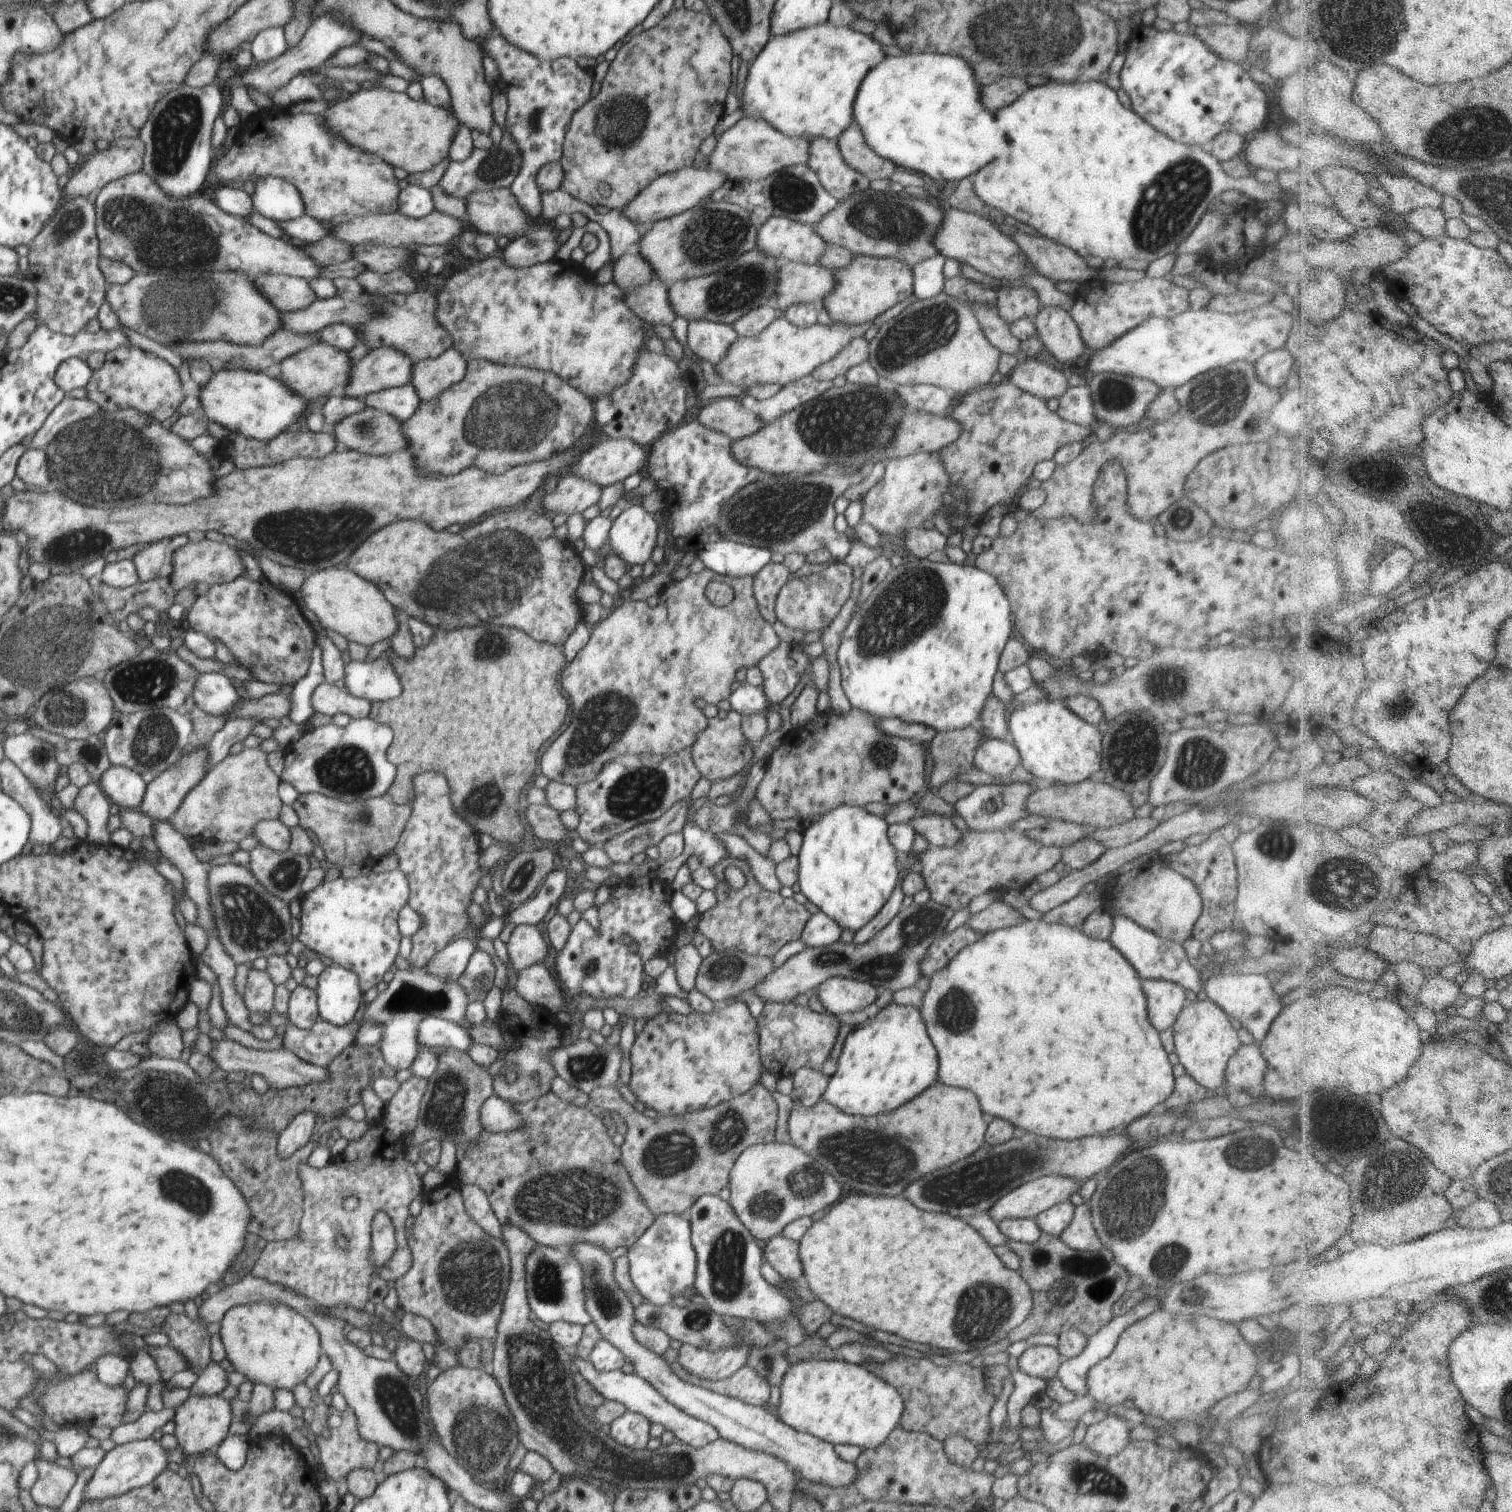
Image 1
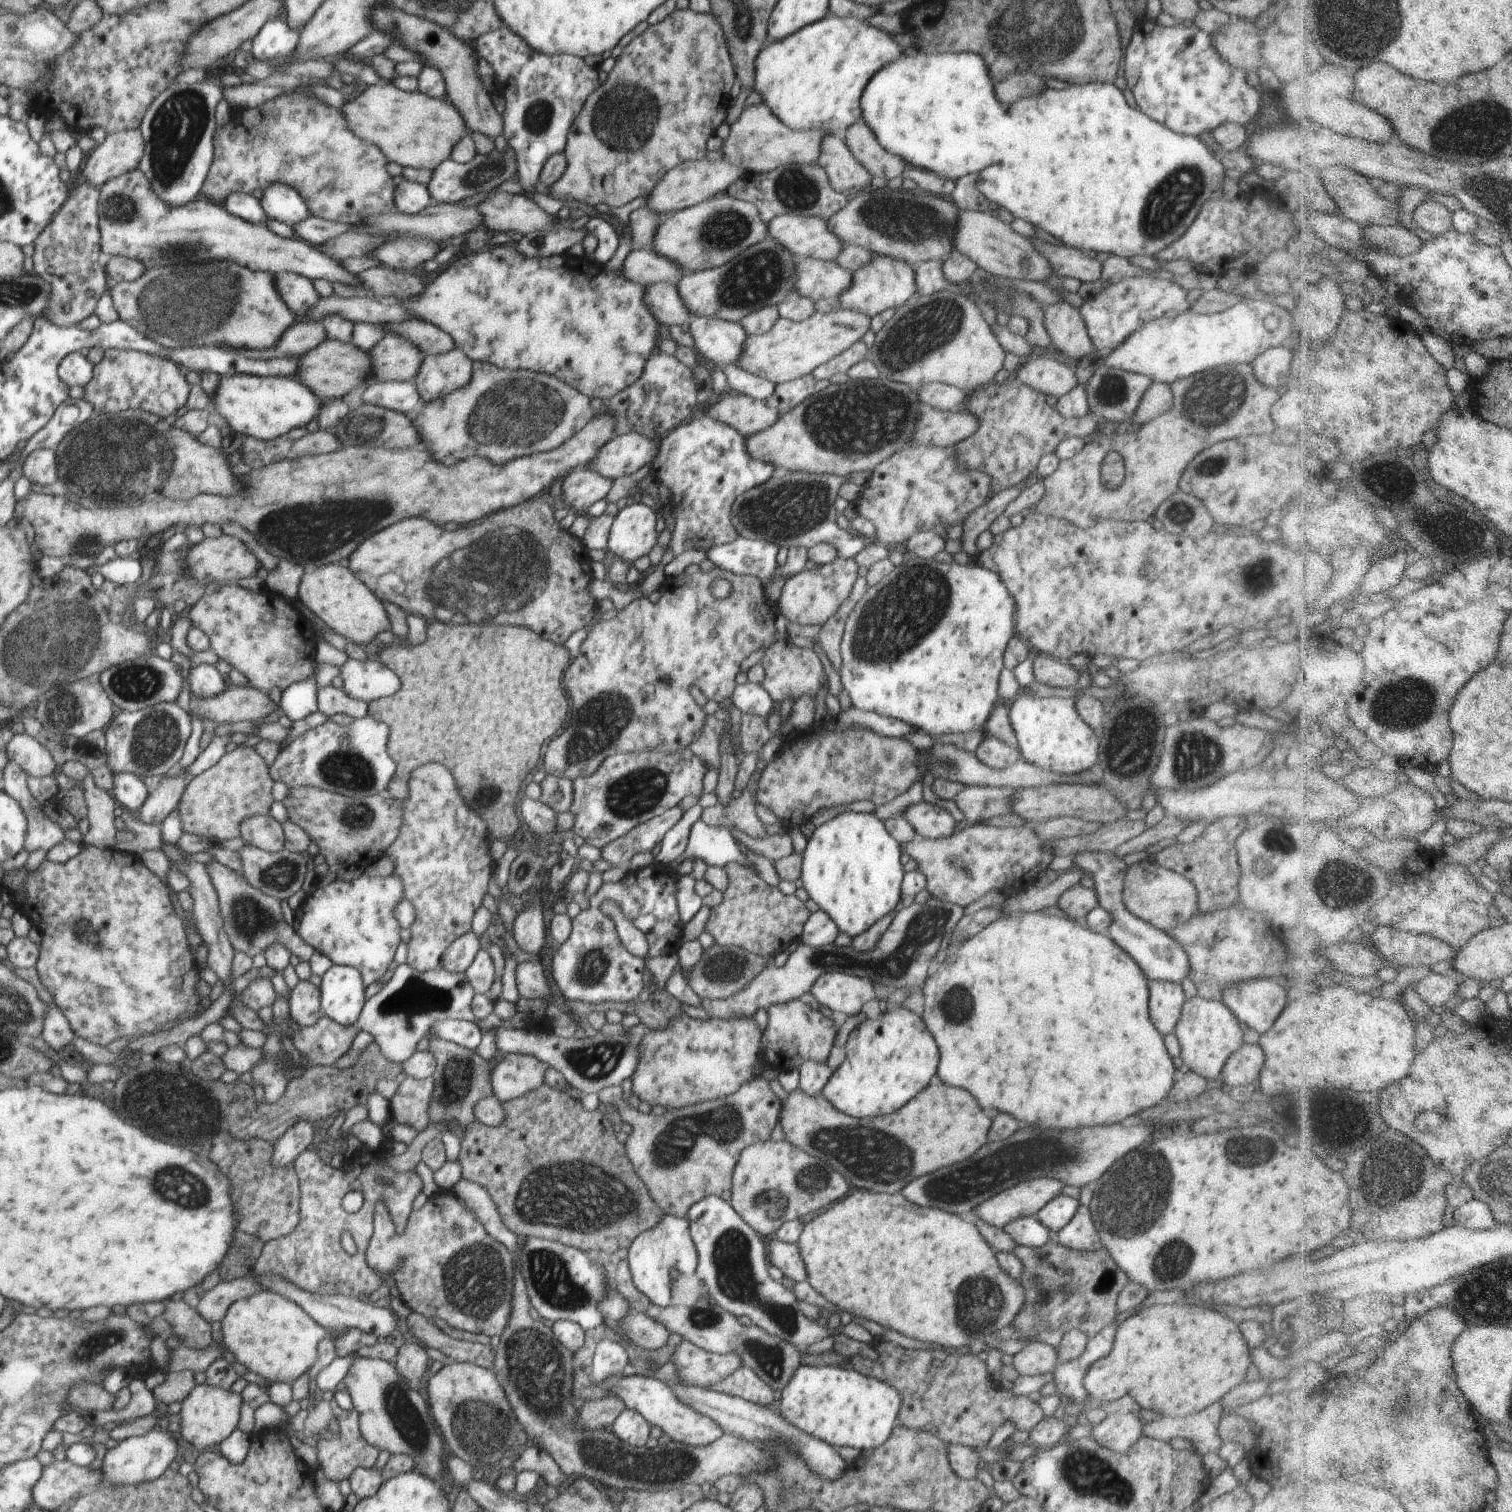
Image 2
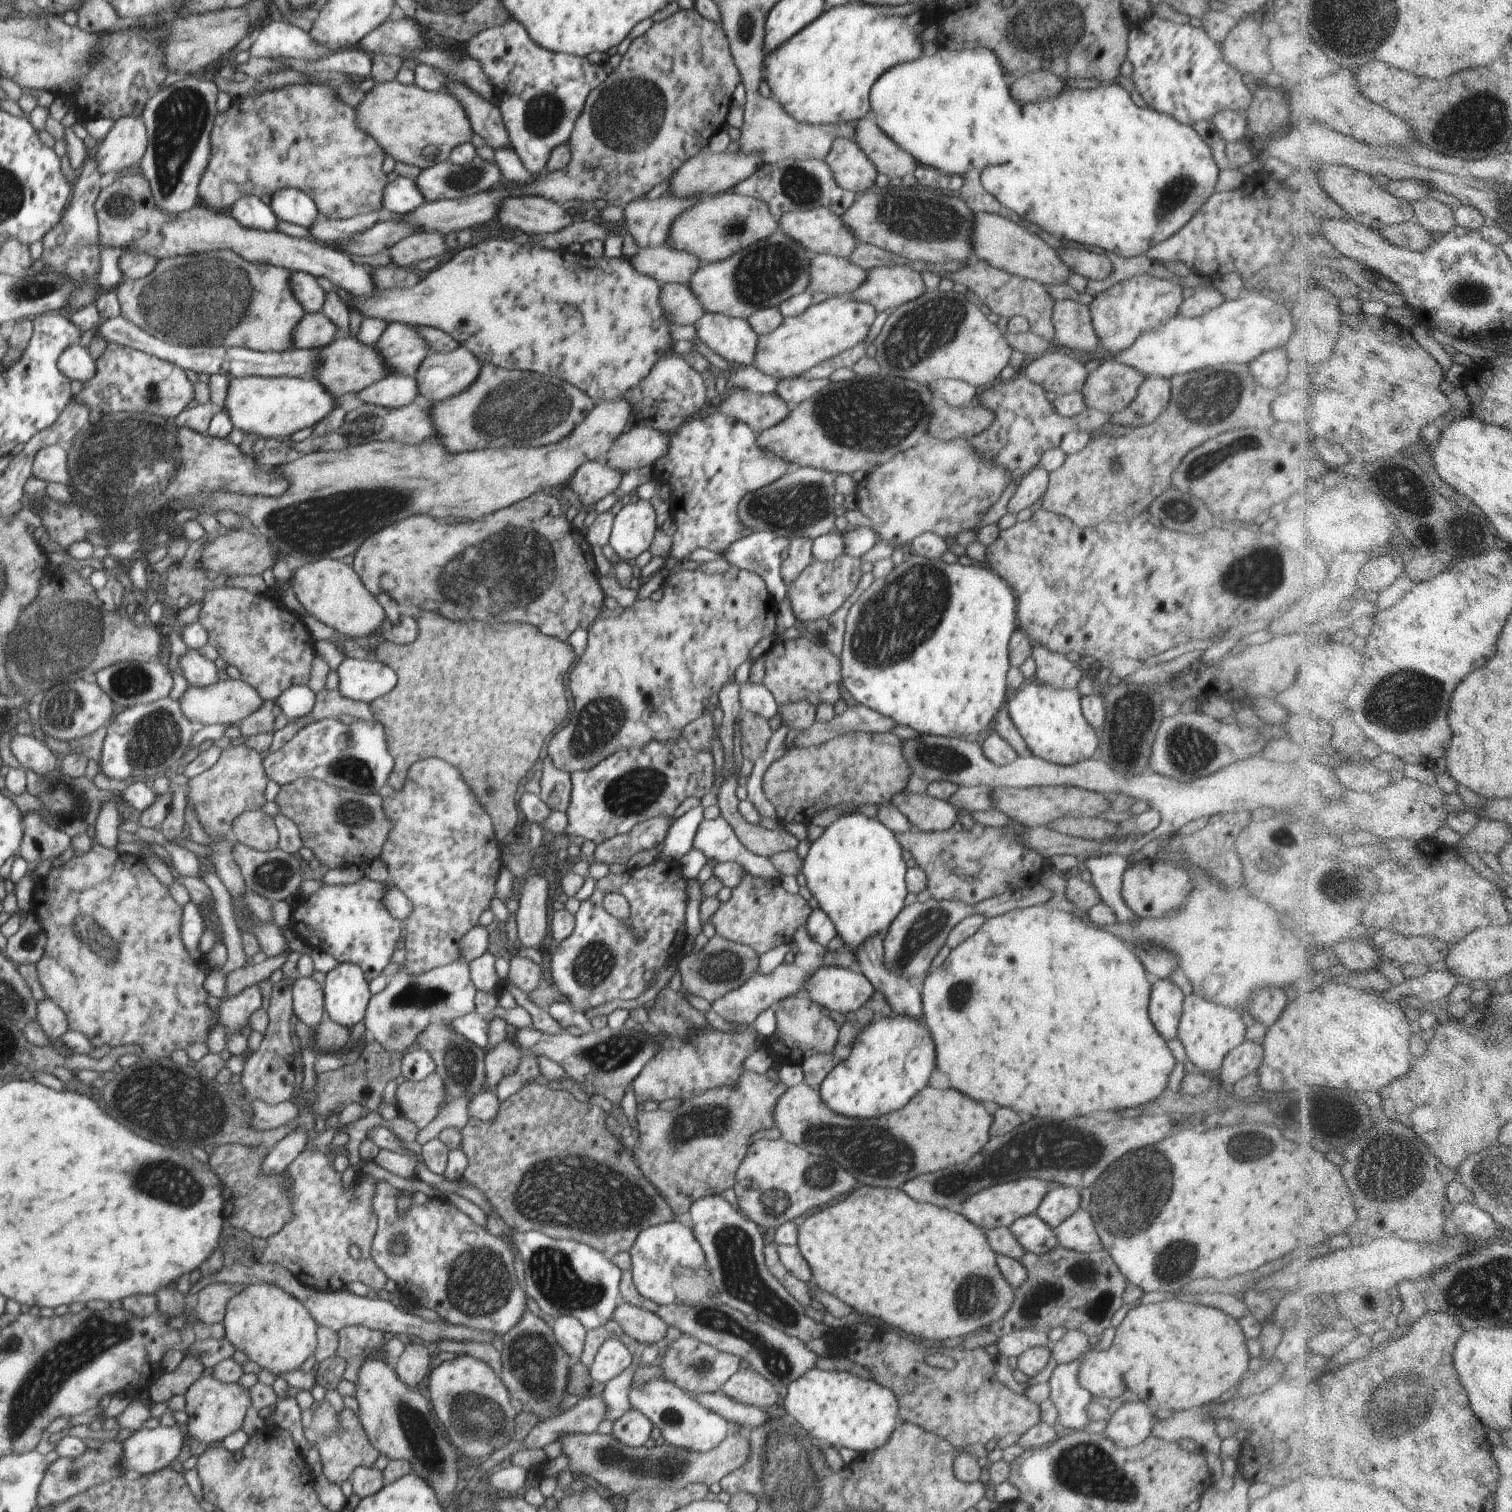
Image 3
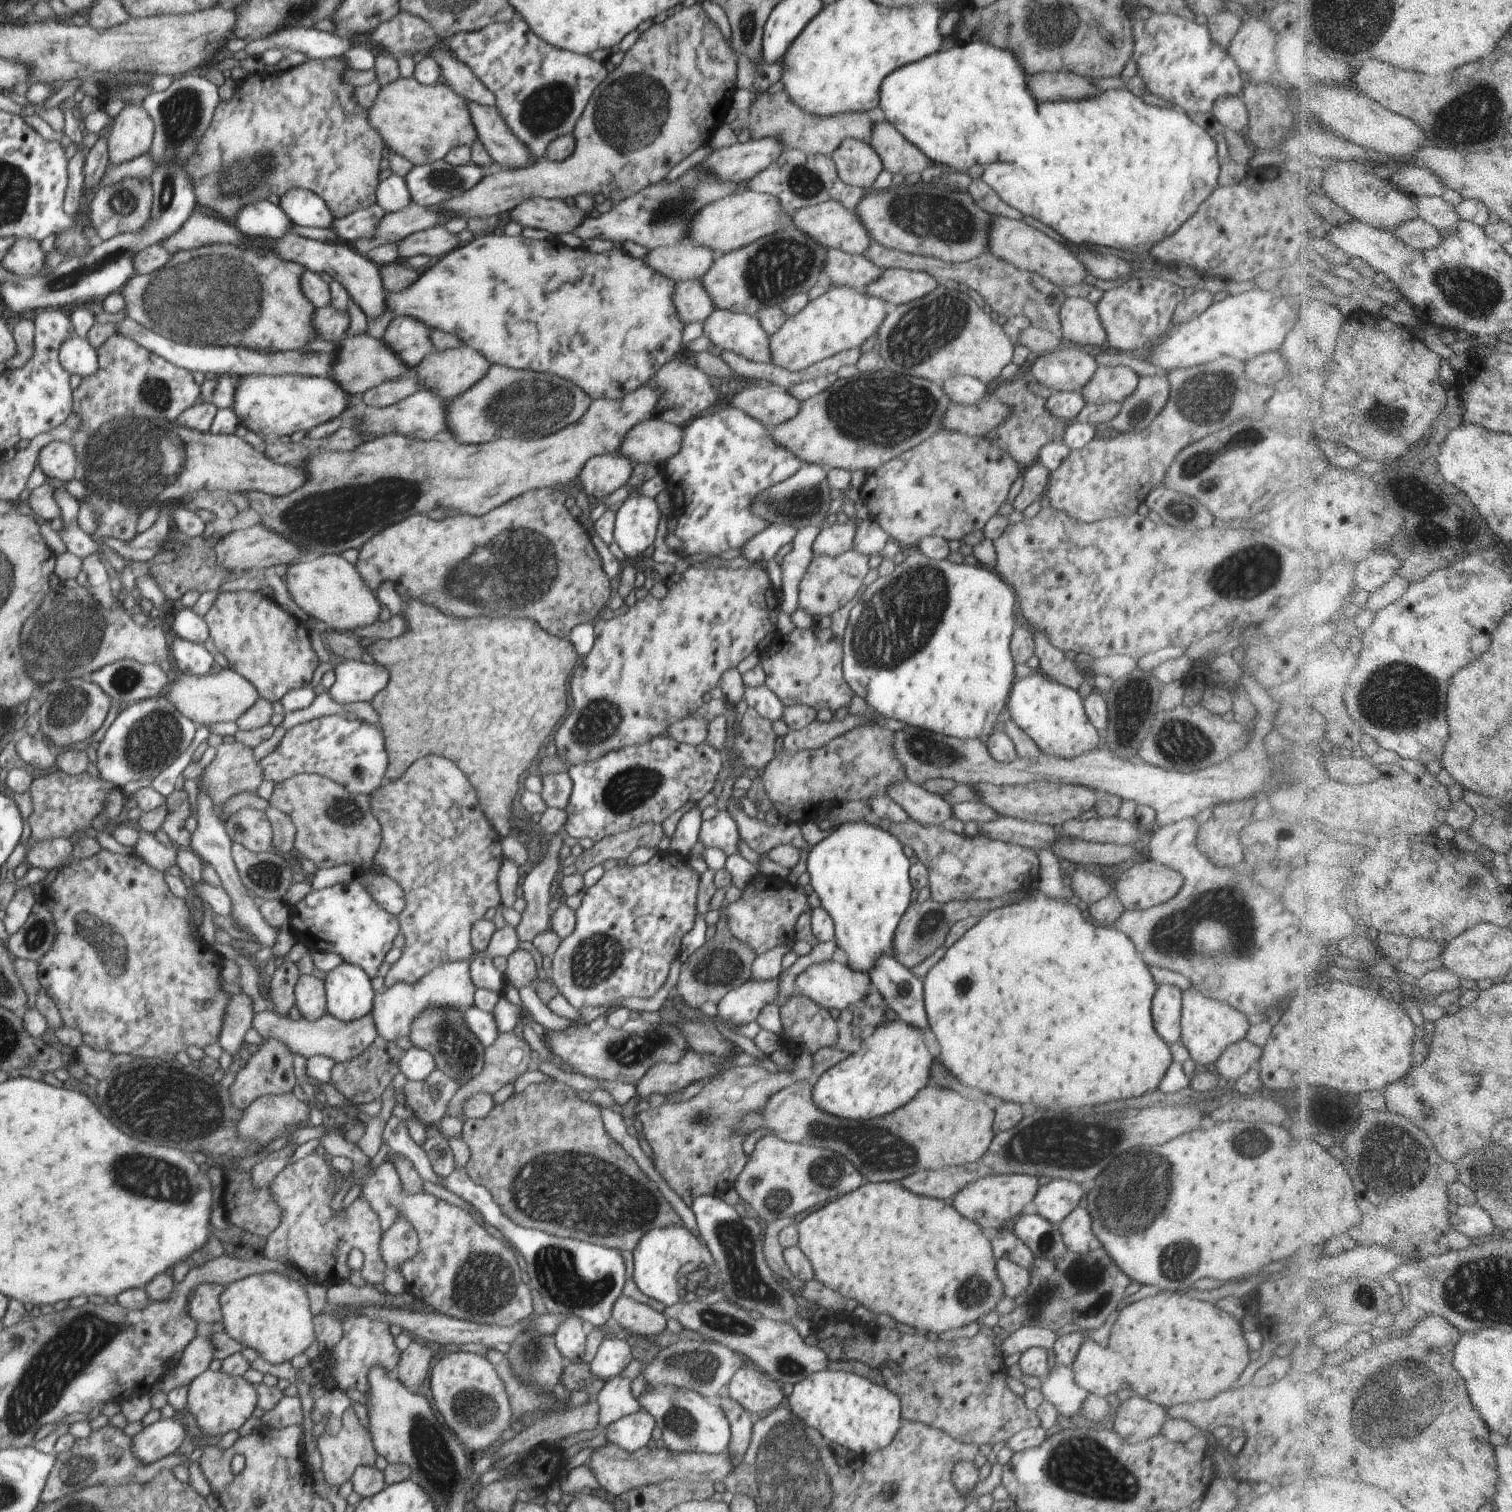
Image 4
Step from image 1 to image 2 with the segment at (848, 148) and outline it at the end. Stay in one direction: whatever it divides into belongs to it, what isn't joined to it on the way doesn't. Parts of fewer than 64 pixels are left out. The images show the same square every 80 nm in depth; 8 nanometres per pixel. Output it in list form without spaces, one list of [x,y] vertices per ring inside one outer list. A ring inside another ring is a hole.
[[[860,118],[851,124],[845,134],[845,145],[872,178],[898,178],[908,168],[898,156],[884,150],[868,125]]]

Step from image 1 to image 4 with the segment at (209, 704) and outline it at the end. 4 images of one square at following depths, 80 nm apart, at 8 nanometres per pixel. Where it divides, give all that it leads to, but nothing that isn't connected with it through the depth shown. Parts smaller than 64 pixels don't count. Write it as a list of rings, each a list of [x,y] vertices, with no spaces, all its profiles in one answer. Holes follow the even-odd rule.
[[[176,636],[171,652],[174,654],[174,660],[178,668],[184,675],[193,677],[204,677],[214,666],[214,657],[204,645],[199,645]]]

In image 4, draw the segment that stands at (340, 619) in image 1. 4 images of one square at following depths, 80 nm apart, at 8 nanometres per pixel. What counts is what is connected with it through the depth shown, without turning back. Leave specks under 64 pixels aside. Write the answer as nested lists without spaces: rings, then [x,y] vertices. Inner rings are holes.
[[[342,555],[313,556],[307,562],[295,565],[290,563],[286,569],[286,580],[288,592],[294,602],[322,626],[339,631],[354,631],[379,620],[379,600],[364,584],[356,567]]]

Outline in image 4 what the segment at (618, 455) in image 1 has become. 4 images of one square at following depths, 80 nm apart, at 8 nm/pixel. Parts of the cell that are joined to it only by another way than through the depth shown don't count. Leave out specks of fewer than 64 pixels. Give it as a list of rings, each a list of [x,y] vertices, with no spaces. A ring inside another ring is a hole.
[[[657,417],[643,420],[635,424],[627,433],[617,452],[625,456],[632,465],[635,464],[662,464],[678,452],[681,445],[681,434],[684,429],[675,424],[661,421]]]

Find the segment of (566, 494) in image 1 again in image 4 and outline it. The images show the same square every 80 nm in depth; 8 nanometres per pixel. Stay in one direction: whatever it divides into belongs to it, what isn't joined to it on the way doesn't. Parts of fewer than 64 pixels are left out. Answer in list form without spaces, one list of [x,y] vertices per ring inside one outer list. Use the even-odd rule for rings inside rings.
[[[618,452],[589,458],[579,474],[582,490],[588,497],[603,500],[627,484],[633,466]]]

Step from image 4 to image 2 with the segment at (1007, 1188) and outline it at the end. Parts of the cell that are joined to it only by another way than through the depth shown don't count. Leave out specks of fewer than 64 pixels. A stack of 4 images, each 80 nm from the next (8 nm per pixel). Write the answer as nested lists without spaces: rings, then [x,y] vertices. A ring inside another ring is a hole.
[[[1035,1177],[985,1198],[974,1211],[985,1223],[1003,1228],[1013,1220],[1036,1216],[1048,1202],[1061,1195],[1064,1186],[1055,1177]]]

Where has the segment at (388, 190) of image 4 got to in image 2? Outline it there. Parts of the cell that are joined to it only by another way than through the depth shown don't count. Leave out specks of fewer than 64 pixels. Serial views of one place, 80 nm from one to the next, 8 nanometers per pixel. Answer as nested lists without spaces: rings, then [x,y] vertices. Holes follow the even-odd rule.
[[[404,180],[395,188],[394,202],[396,210],[415,215],[433,204],[434,198],[426,185]]]

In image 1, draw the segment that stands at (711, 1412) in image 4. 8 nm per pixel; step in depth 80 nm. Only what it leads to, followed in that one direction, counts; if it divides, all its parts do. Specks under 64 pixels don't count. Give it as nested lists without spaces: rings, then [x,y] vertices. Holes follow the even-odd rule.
[[[580,1357],[573,1358],[574,1369],[586,1379],[596,1391],[608,1401],[618,1401],[624,1404],[628,1411],[632,1411],[644,1416],[651,1423],[658,1423],[665,1426],[665,1430],[670,1430],[675,1434],[675,1440],[694,1448],[700,1448],[714,1442],[720,1438],[719,1432],[707,1422],[702,1422],[688,1413],[682,1412],[677,1406],[667,1401],[649,1382],[640,1378],[636,1373],[627,1369],[616,1369],[615,1371],[599,1371],[588,1359]]]

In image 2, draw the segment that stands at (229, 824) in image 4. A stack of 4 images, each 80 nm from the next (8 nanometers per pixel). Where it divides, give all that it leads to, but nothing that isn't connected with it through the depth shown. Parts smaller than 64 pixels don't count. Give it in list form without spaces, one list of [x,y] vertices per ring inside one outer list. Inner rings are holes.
[[[270,814],[245,818],[241,824],[241,837],[248,845],[271,853],[285,848],[282,824]]]

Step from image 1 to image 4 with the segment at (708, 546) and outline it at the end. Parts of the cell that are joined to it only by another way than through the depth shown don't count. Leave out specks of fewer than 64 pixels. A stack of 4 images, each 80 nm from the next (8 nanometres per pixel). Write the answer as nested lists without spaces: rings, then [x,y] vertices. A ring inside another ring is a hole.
[[[770,525],[747,540],[741,548],[741,555],[768,575],[774,590],[781,588],[783,583],[781,565],[774,558],[782,546],[793,540],[796,532],[794,525]]]

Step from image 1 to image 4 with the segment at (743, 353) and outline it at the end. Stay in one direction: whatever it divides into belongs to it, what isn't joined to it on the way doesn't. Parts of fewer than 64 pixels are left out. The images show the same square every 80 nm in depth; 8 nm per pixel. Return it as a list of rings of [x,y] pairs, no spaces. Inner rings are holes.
[[[850,287],[830,288],[822,296],[811,300],[799,313],[788,317],[779,329],[769,336],[771,362],[790,372],[798,372],[842,350],[860,348],[876,330],[879,330],[889,308],[888,303],[878,297],[871,297],[864,291],[860,292]]]

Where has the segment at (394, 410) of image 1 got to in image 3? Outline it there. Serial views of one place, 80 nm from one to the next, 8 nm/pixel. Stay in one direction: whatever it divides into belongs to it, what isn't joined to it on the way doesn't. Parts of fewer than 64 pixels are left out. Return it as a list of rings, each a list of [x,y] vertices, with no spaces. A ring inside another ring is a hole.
[[[390,373],[374,384],[363,388],[357,396],[364,403],[399,409],[414,403],[420,394],[414,376]]]

